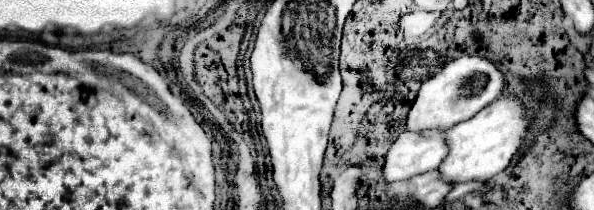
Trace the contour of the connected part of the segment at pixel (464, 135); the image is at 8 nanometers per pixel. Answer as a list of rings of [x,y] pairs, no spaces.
[[[501,96],[473,118],[453,126],[445,132],[445,142],[449,146],[449,154],[441,162],[439,178],[447,184],[461,184],[461,182],[485,182],[495,174],[503,172],[511,158],[515,156],[517,148],[521,146],[527,134],[527,118],[523,104],[513,96]]]

